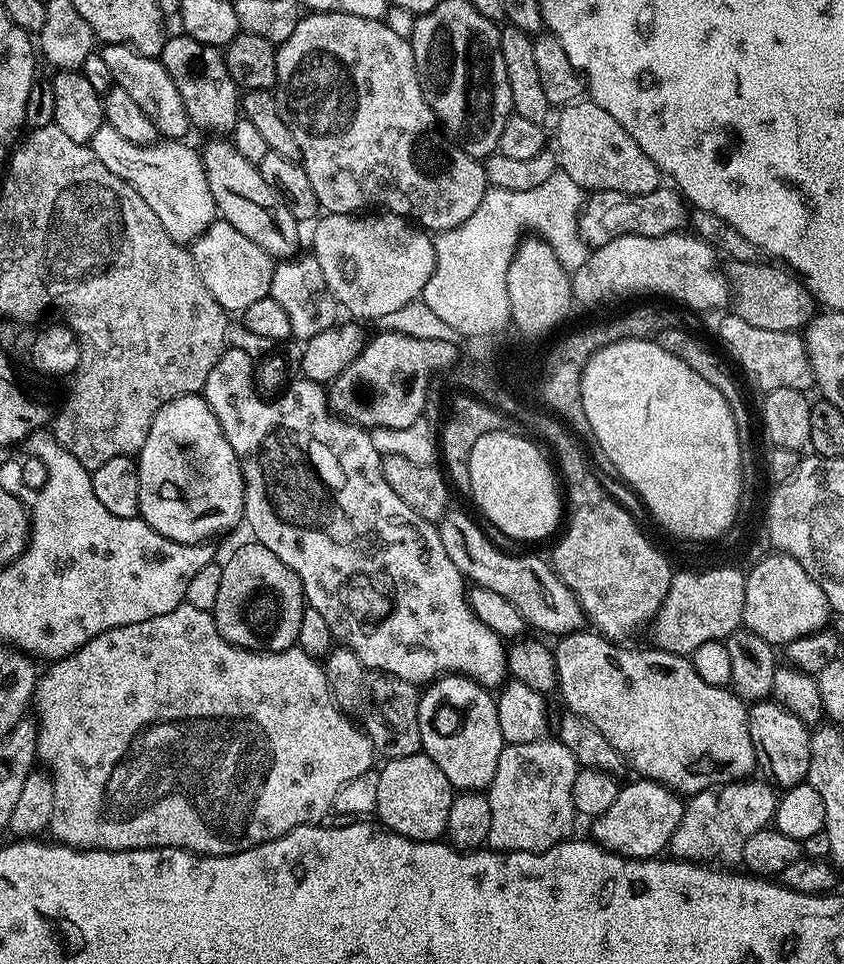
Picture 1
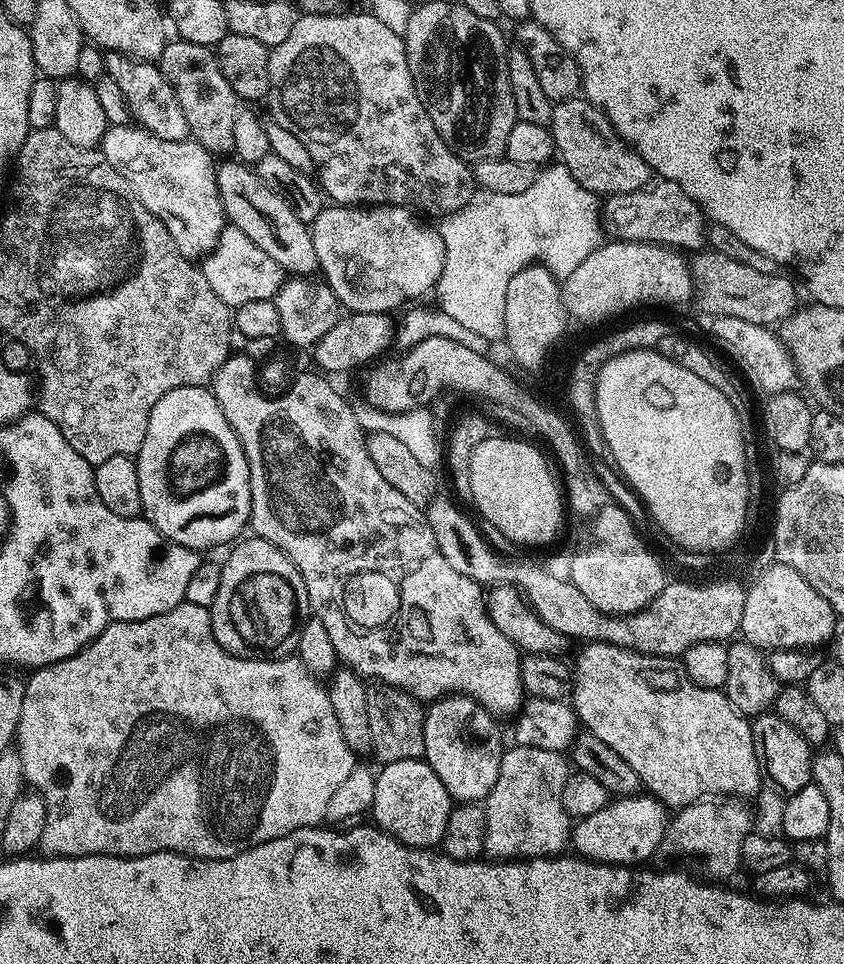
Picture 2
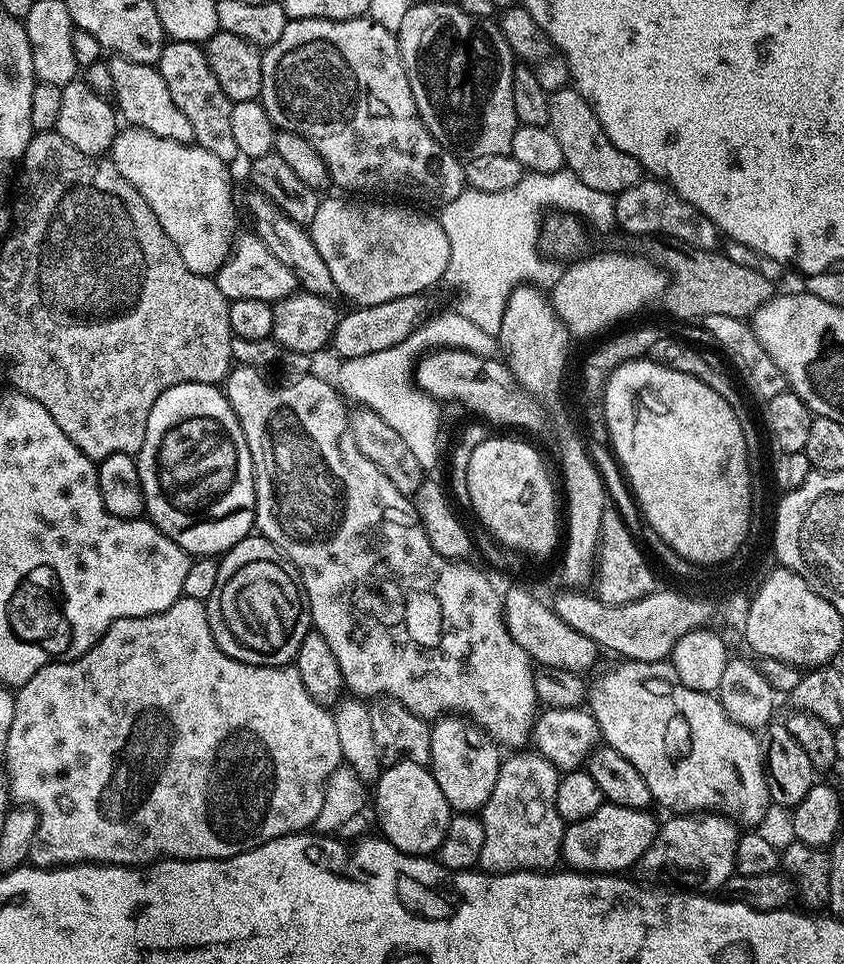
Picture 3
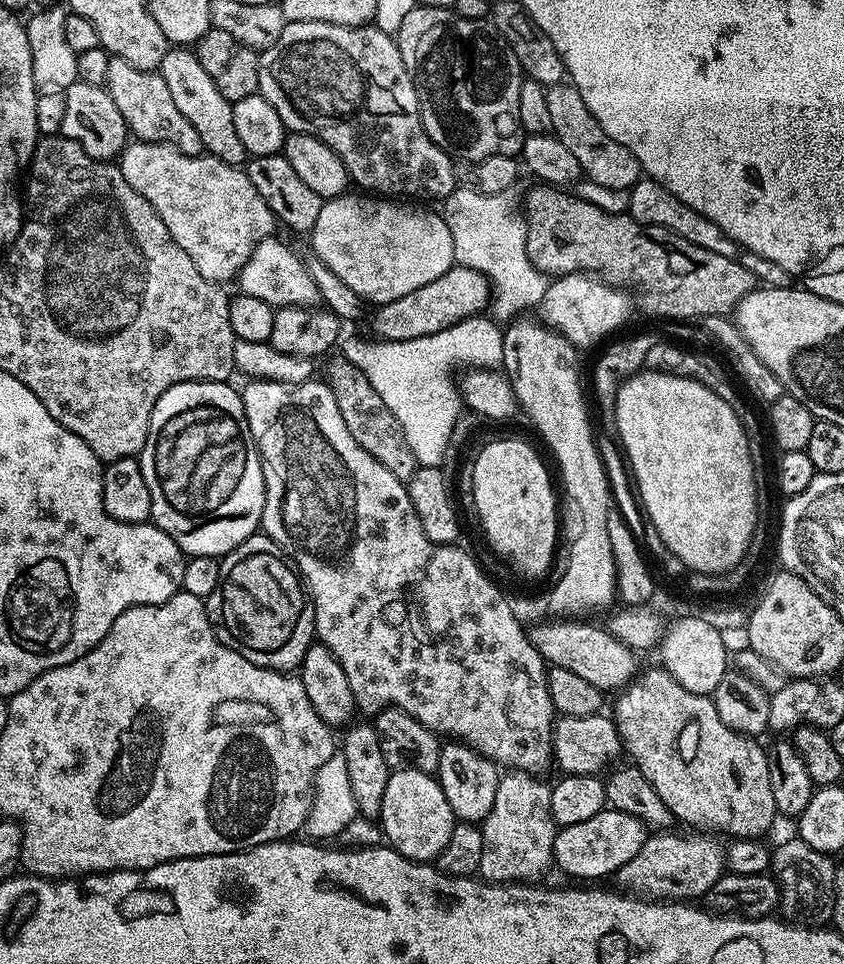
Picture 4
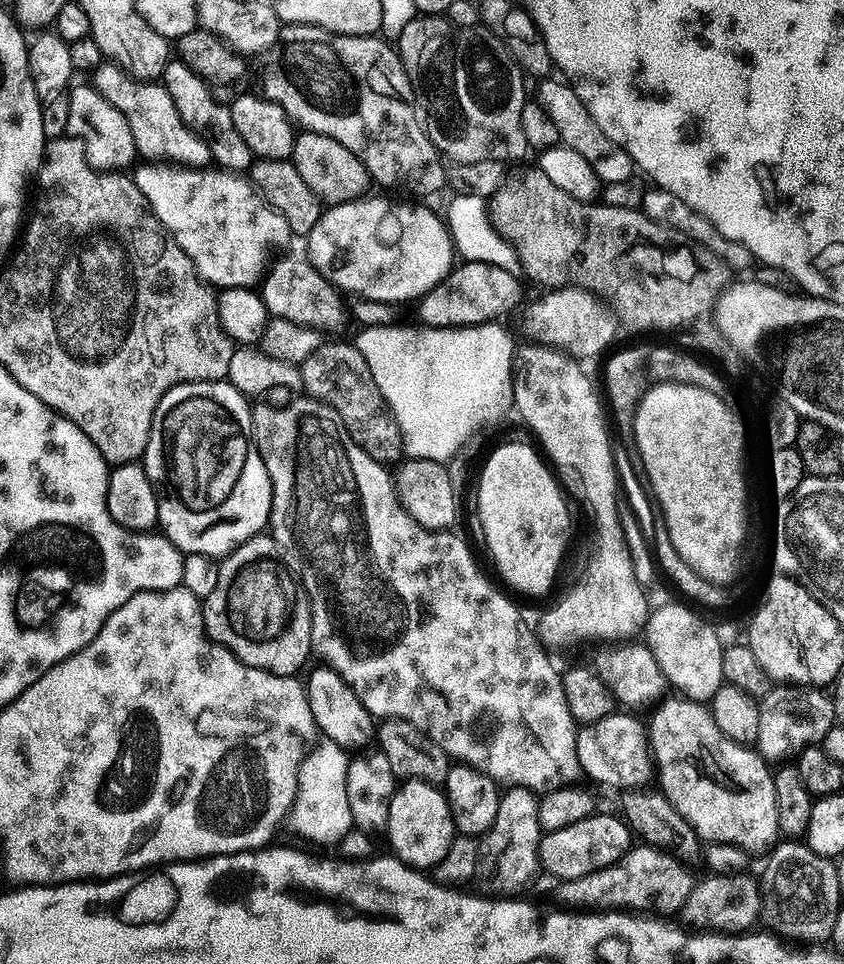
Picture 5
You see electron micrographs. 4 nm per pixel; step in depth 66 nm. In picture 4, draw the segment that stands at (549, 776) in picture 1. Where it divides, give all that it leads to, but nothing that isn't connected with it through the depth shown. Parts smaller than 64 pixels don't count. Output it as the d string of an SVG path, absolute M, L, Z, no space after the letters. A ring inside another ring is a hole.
M515 770L501 775L498 794L494 794L494 806L490 806L490 814L482 822L482 862L478 873L479 879L489 884L540 882L548 871L553 871L552 851L558 826L550 814L551 793L552 784L544 781L539 775Z

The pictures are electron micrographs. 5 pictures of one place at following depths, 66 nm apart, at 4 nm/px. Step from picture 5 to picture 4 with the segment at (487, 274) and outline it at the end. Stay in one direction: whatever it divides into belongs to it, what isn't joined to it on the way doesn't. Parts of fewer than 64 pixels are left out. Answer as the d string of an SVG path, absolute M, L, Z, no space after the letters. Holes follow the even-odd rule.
M453 266L442 278L434 278L434 282L426 282L426 286L418 286L418 290L410 290L402 298L394 302L386 302L375 309L372 316L372 328L381 340L409 340L434 334L443 328L449 328L459 320L476 318L480 312L489 307L490 285L480 272L471 268Z

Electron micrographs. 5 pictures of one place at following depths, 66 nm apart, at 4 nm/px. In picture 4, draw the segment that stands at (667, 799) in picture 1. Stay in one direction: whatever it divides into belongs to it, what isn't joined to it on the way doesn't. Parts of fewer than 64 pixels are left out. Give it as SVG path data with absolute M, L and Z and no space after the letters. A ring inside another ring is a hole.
M608 806L604 811L594 814L587 822L577 822L574 826L566 826L557 831L554 838L552 859L557 869L561 868L568 876L573 876L576 882L600 882L603 876L615 877L616 871L638 850L642 850L644 841L650 835L649 829L637 818L617 808Z

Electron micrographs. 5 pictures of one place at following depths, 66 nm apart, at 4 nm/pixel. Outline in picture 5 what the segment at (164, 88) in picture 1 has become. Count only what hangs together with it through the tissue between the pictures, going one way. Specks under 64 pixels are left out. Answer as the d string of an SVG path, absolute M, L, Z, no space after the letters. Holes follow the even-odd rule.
M100 63L91 73L90 83L93 88L114 106L126 118L130 125L130 134L134 134L134 146L137 153L147 161L171 162L186 168L206 168L213 163L210 146L191 132L182 122L178 110L174 110L174 101L164 89L163 83L154 80L135 80L119 64Z

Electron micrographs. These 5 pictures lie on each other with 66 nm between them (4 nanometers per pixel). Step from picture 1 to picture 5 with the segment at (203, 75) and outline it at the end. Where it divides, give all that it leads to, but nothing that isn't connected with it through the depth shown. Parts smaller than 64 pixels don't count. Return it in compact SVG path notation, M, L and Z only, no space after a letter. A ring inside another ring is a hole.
M179 58L169 59L162 83L170 94L170 99L174 101L174 110L178 110L182 122L186 122L188 129L198 134L198 138L202 138L206 146L210 146L213 161L225 172L247 173L254 163L254 157L250 146L242 142L238 129L234 126L231 107L218 102L206 82L202 82L202 78L198 78L198 74L194 74L194 70L190 70L190 66L183 64Z

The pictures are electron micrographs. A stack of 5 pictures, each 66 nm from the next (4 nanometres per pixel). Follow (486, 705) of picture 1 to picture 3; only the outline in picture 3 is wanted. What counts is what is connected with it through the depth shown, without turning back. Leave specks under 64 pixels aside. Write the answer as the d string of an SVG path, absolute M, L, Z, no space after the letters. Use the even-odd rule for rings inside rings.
M445 714L431 725L430 771L438 790L446 794L446 802L453 813L479 813L498 782L498 770L502 763L501 749L484 729L460 714Z

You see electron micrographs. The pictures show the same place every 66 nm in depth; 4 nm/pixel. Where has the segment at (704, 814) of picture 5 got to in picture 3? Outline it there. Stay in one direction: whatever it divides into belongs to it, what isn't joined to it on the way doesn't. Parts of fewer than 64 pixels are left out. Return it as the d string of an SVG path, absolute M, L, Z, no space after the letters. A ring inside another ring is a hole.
M621 659L616 663L620 664L614 665L605 676L598 677L593 684L591 681L586 692L586 708L587 711L591 712L592 717L596 719L596 725L600 728L603 743L607 747L614 749L618 754L622 754L622 758L626 758L630 762L630 766L634 766L634 770L638 770L638 774L642 774L646 786L650 786L653 801L657 805L661 804L662 807L669 808L669 813L672 814L692 814L697 810L703 810L708 814L729 817L740 826L760 826L756 824L763 822L764 815L767 814L768 808L770 809L768 776L764 773L764 751L760 749L760 736L753 729L738 726L738 722L730 719L726 714L726 710L720 705L719 699L713 693L690 690L690 686L681 684L674 666L668 660L638 662L637 660Z

